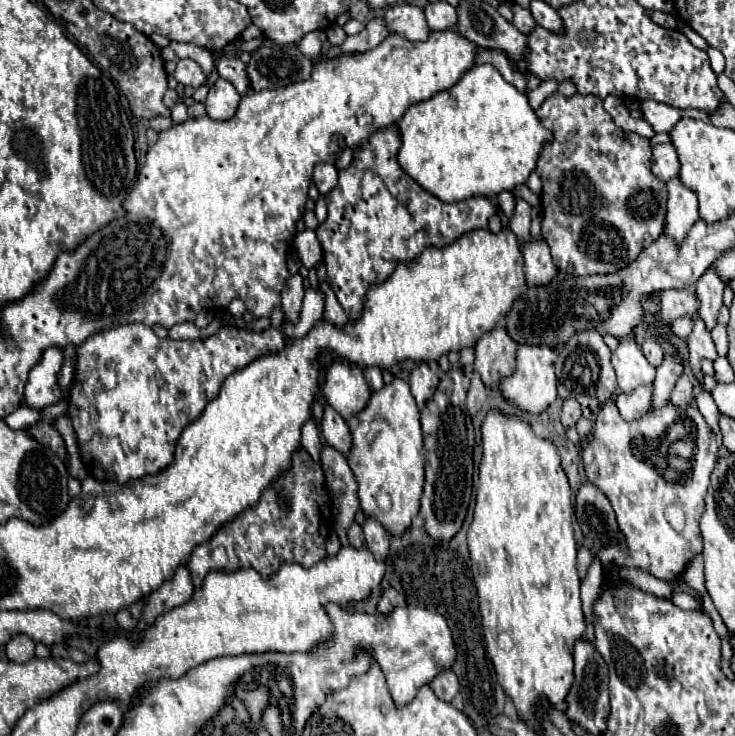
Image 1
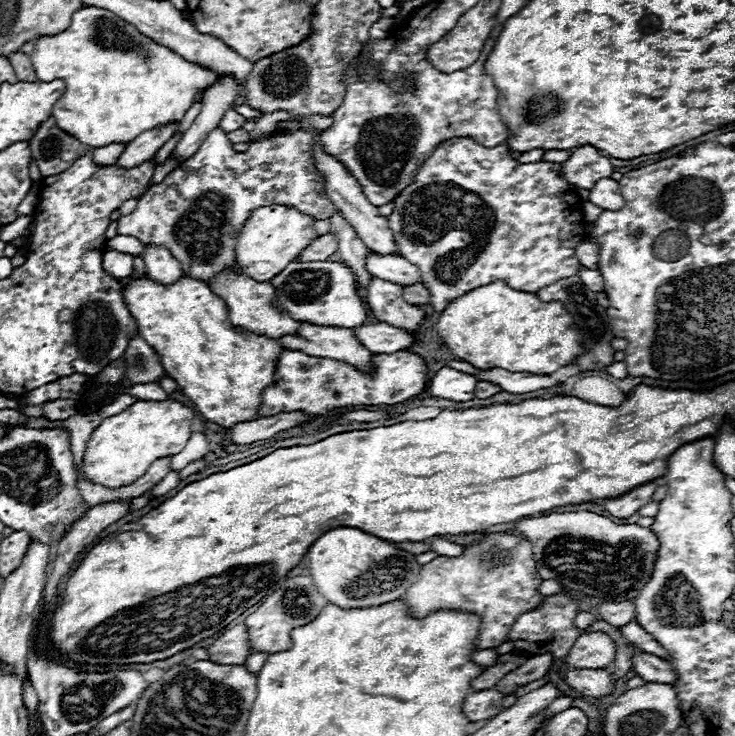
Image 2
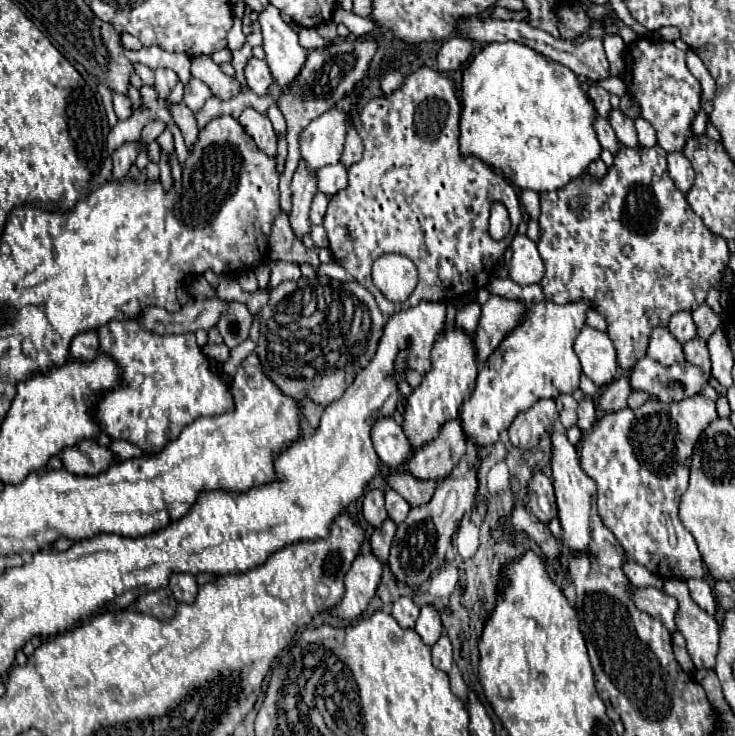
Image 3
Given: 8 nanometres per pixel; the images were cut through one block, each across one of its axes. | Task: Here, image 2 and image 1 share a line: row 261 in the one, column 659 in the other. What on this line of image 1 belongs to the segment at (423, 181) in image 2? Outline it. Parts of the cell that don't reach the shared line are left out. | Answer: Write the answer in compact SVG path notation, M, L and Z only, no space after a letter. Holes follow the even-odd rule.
M606 402L596 416L594 434L588 436L588 442L582 450L582 460L588 480L610 500L616 512L616 524L622 534L620 544L600 548L596 552L596 558L604 566L632 566L664 580L680 578L688 562L702 552L698 520L704 512L706 488L710 484L710 474L718 460L718 444L714 440L714 432L706 424L698 408L692 404L688 404L688 408L676 408L672 402L668 402L664 408L650 410L640 420L628 422L620 416L614 402ZM676 510L682 510L681 523L680 519L679 523L678 519L675 520L679 513Z

